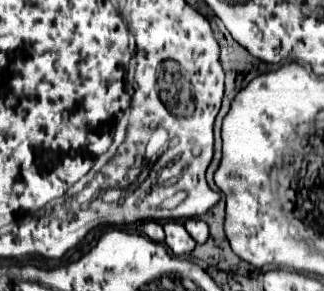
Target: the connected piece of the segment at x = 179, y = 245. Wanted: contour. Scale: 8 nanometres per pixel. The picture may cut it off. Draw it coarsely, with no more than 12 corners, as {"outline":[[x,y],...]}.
{"outline":[[166,221],[166,245],[174,255],[190,255],[196,241],[184,225]]}

